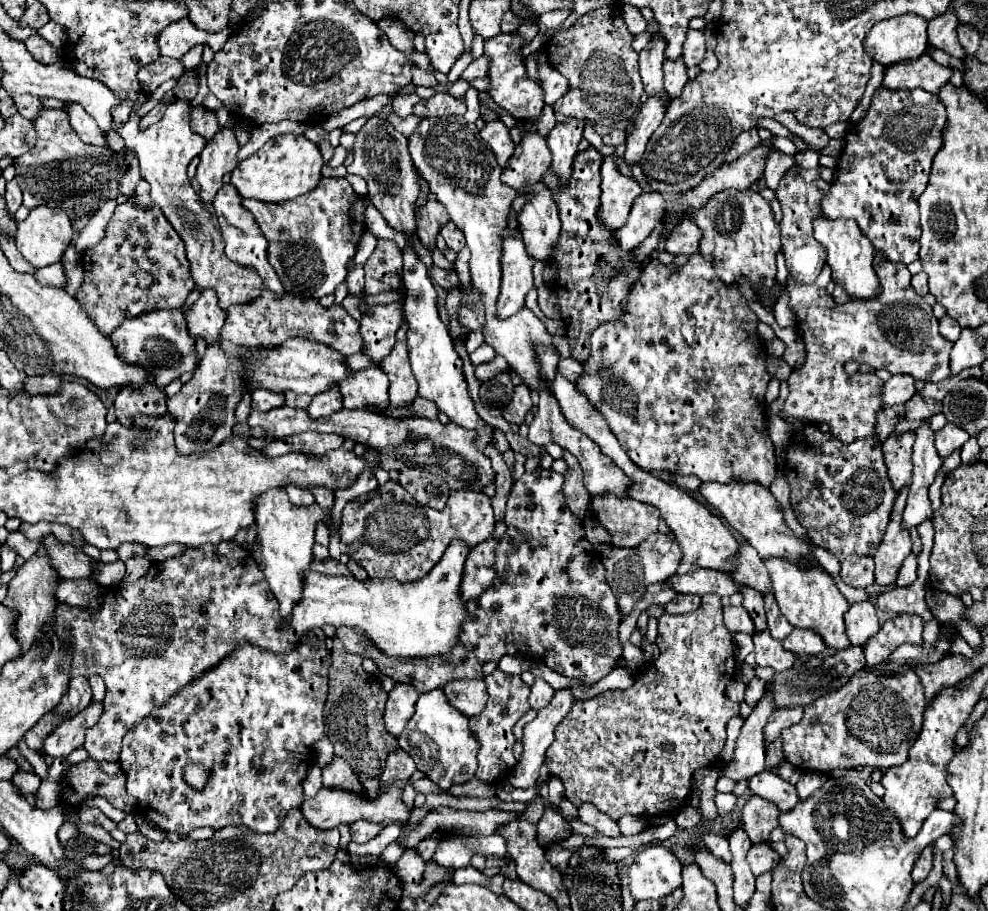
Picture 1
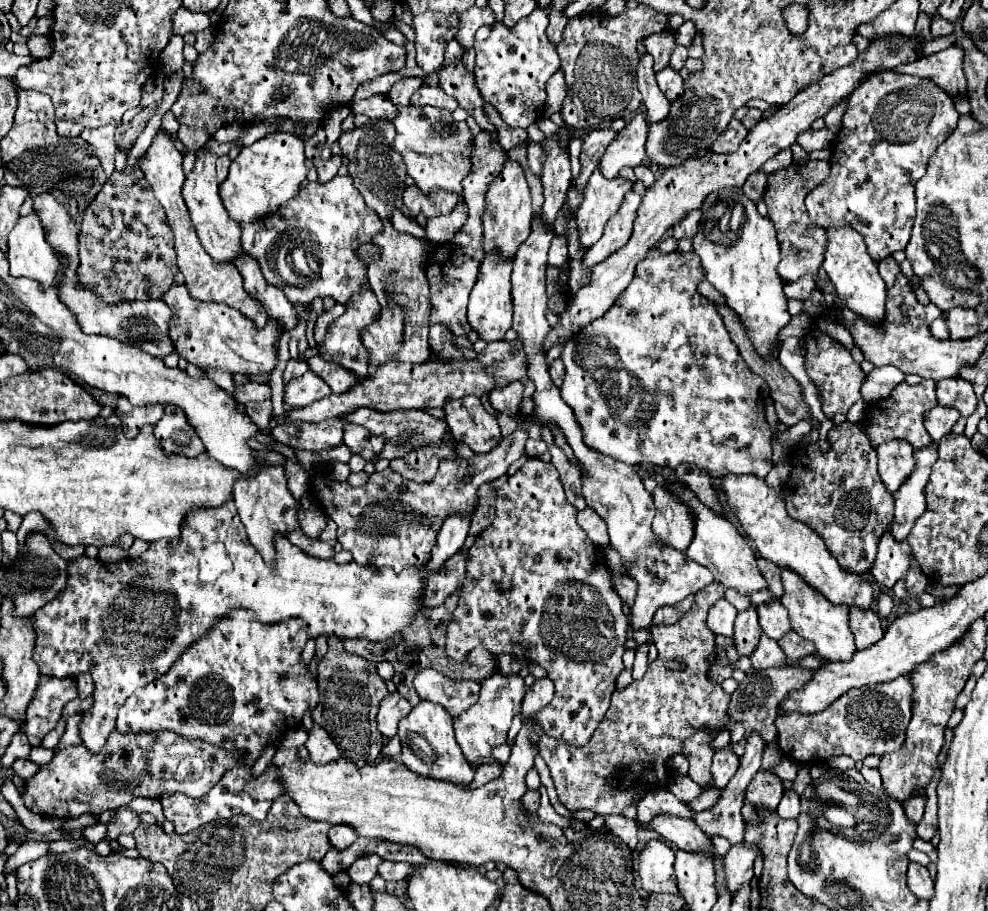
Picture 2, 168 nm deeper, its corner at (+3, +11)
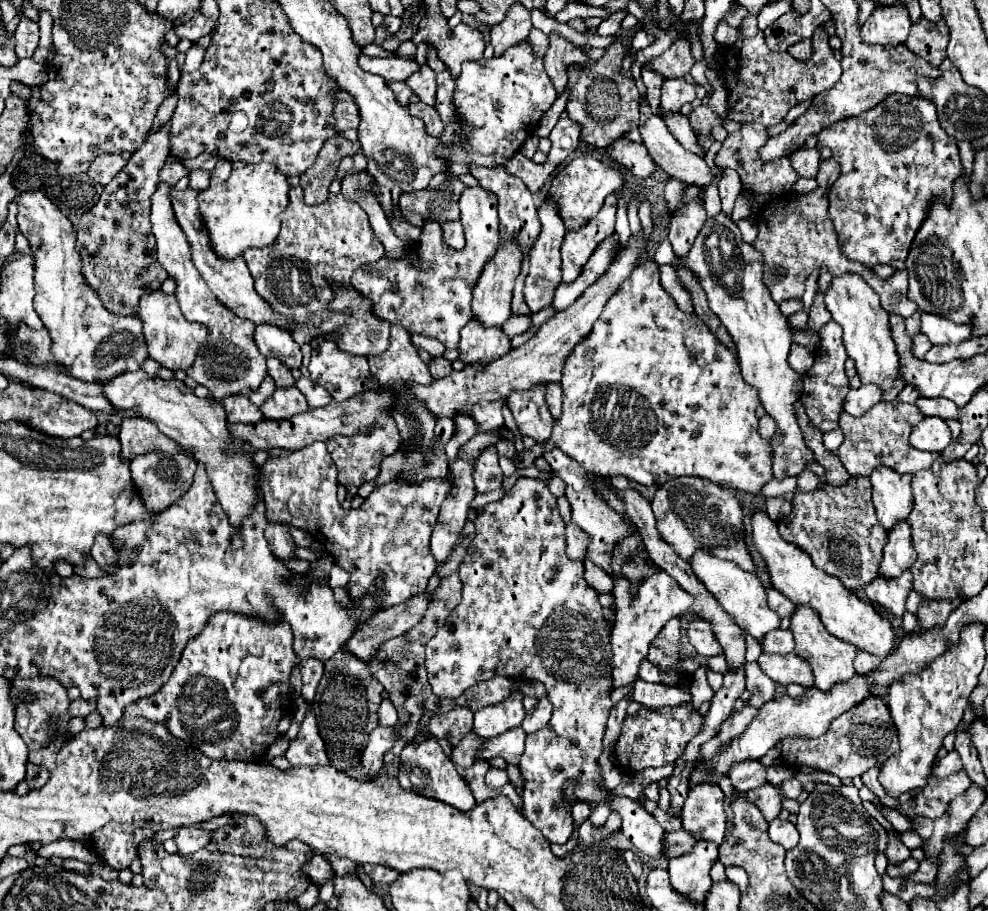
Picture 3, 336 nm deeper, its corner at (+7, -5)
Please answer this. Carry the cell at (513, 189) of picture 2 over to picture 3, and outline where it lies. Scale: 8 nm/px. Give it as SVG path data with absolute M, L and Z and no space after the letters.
M506 244L500 246L496 256L486 264L478 284L474 286L474 298L472 298L472 318L480 320L486 328L490 326L502 326L510 318L510 300L512 300L512 290L514 290L514 280L520 274L520 264L522 256L516 252L516 244Z

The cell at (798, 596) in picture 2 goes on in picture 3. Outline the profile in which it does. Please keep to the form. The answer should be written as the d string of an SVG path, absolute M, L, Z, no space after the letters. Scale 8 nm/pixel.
M798 606L794 616L792 616L792 624L790 624L790 630L794 634L794 640L796 640L796 654L798 656L804 656L804 660L808 660L808 664L812 666L814 670L814 678L816 678L816 688L820 688L822 692L828 692L834 684L838 682L846 682L850 678L856 676L856 670L854 670L854 658L856 658L856 652L858 648L848 644L848 642L842 642L842 640L836 640L832 634L826 632L820 616L808 608L808 606Z

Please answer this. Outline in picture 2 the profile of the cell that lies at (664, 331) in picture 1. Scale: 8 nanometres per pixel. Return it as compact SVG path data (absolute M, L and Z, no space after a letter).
M652 248L644 260L638 262L636 266L636 276L630 282L630 286L616 298L616 302L612 304L612 308L596 318L594 322L590 322L588 326L584 326L576 338L568 340L564 350L562 350L562 362L566 366L566 376L564 376L564 384L562 384L562 400L574 410L574 416L578 420L578 424L582 426L582 434L584 434L584 442L614 458L620 460L624 464L654 464L654 466L666 466L666 468L676 468L682 462L694 464L700 470L704 470L710 478L720 478L726 474L752 474L756 478L764 478L770 470L772 470L772 430L770 424L764 418L764 400L760 396L760 388L764 384L764 378L754 374L742 354L738 352L736 344L732 342L724 320L720 318L718 306L714 302L710 302L708 298L704 298L702 294L698 294L698 284L706 278L704 268L700 264L700 258L696 256L696 252L670 252L670 254L662 254L658 248Z

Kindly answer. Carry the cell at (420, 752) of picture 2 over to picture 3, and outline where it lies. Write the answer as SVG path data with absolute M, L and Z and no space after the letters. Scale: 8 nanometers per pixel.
M430 738L422 744L406 744L402 754L400 754L400 772L398 772L398 782L404 790L412 790L414 794L428 796L434 800L440 800L444 804L454 806L460 812L470 812L476 806L476 800L464 782L464 778L456 772L452 760L444 754L440 748L438 740Z

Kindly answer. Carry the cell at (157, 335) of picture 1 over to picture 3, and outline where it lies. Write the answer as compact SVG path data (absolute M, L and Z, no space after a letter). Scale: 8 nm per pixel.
M22 192L16 202L20 206L20 232L30 242L36 262L34 310L52 338L52 356L56 364L62 366L68 376L90 384L106 384L124 372L138 370L148 358L142 324L136 316L108 312L94 288L86 284L72 222L44 192Z

